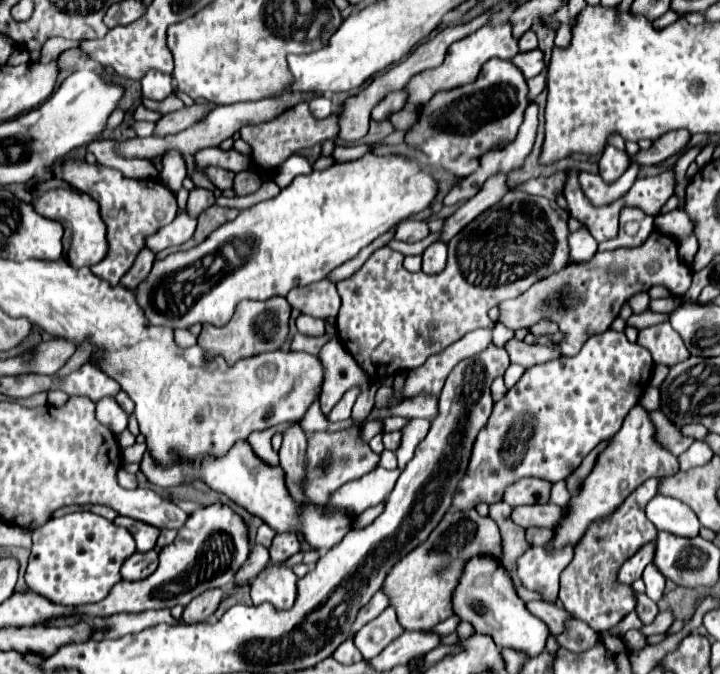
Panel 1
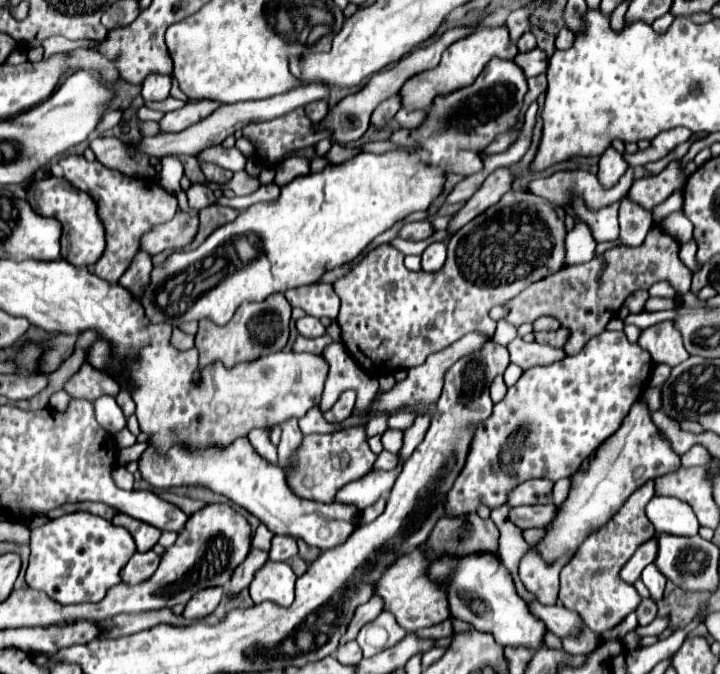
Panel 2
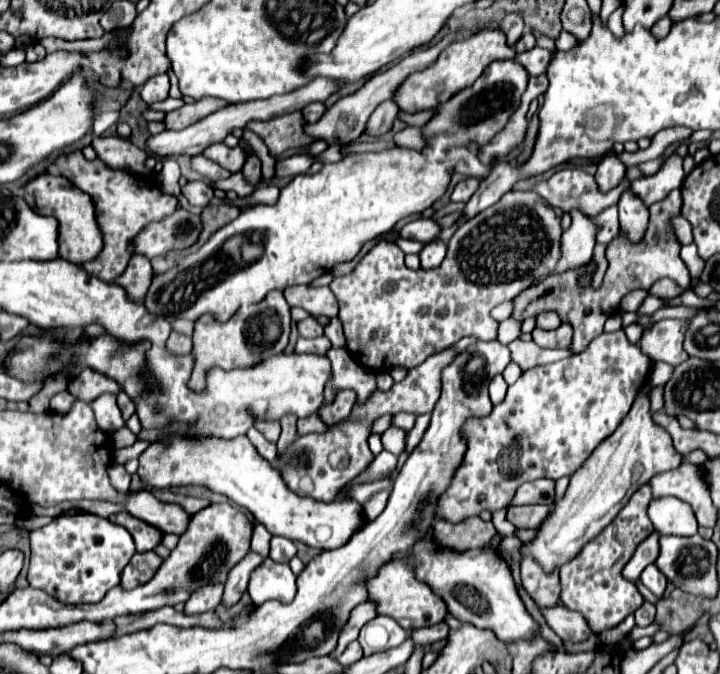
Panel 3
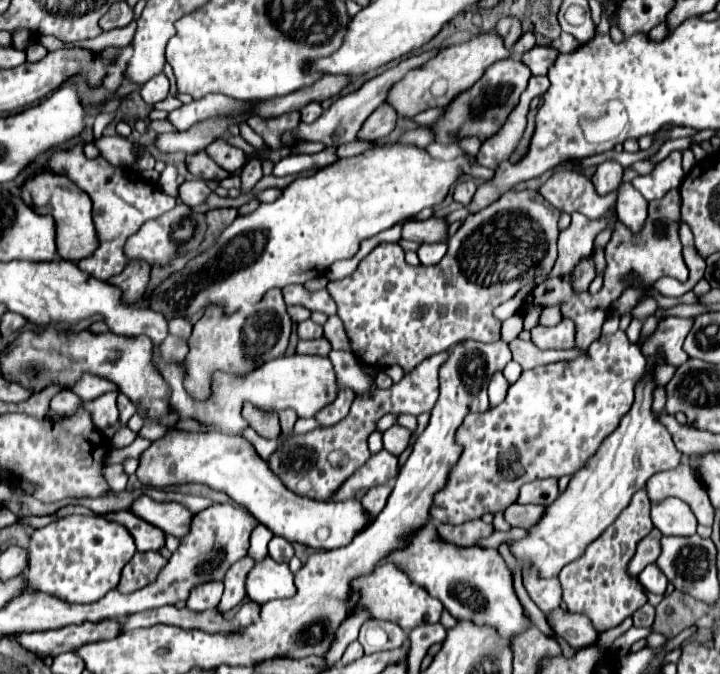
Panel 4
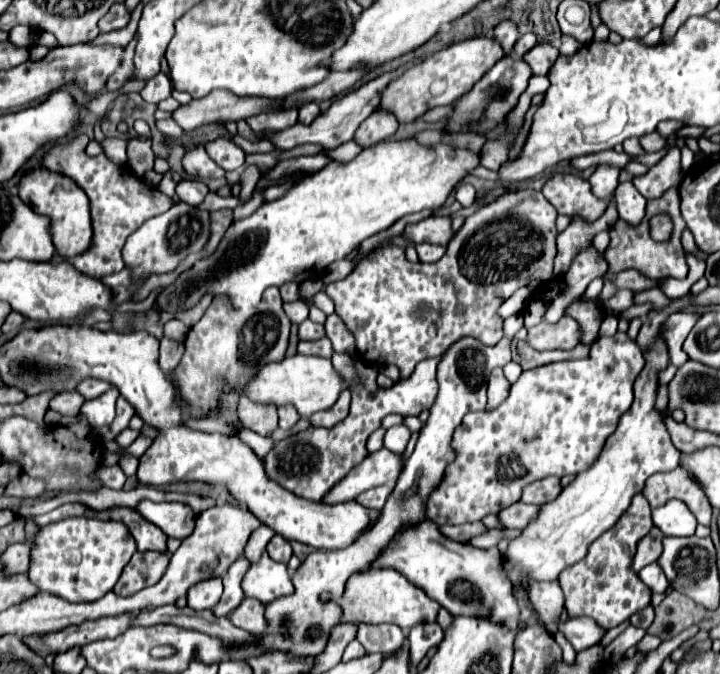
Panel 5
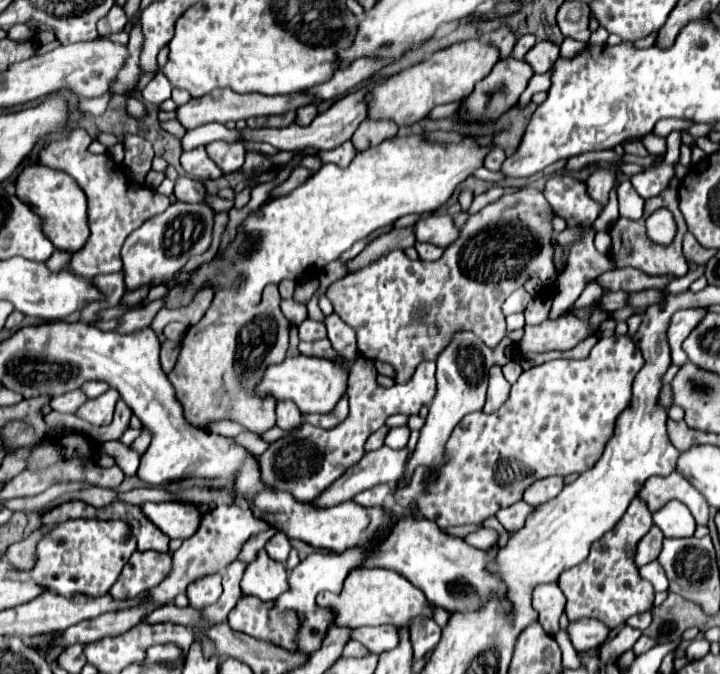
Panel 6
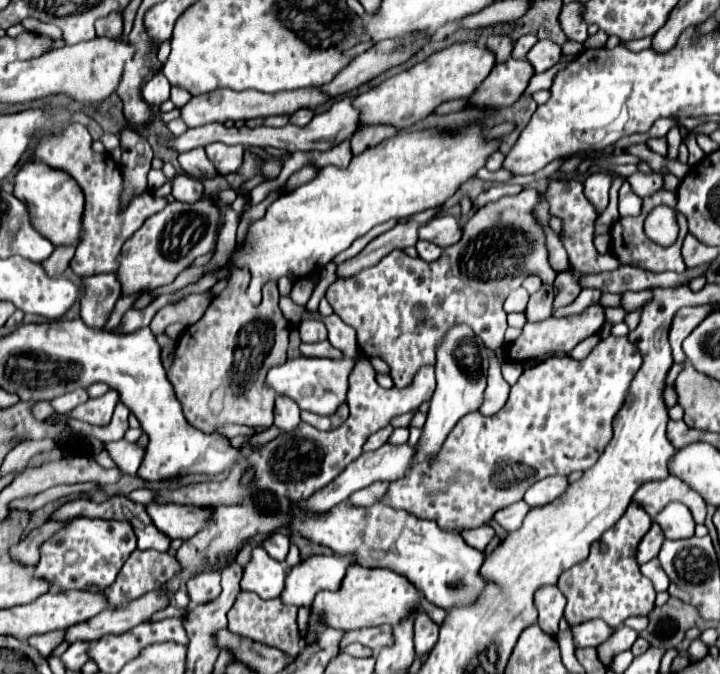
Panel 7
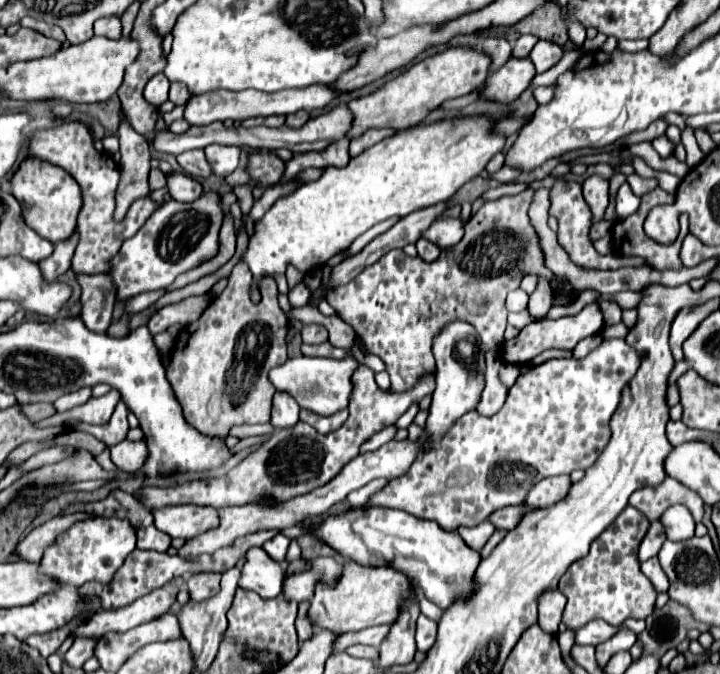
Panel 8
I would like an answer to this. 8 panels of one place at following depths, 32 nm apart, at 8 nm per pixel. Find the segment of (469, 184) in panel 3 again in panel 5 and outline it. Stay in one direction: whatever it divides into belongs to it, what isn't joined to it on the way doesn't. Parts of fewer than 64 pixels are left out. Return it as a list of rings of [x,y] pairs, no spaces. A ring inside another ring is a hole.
[[[460,184],[456,190],[456,200],[462,204],[462,208],[468,208],[474,202],[474,188],[468,184]]]

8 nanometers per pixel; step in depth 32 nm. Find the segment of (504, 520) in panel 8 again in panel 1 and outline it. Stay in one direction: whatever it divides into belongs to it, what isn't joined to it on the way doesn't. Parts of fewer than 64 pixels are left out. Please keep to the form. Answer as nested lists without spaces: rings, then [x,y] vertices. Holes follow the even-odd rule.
[[[536,504],[536,506],[516,506],[510,514],[512,522],[530,528],[530,526],[546,526],[554,528],[558,520],[564,516],[564,508],[556,504]]]

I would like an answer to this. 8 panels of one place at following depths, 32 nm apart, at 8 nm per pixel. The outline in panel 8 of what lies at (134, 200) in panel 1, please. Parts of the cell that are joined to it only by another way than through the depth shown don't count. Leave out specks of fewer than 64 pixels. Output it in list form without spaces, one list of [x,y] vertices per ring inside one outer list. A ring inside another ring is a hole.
[[[64,122],[48,130],[28,130],[26,146],[30,154],[64,168],[78,182],[82,190],[82,208],[78,214],[80,244],[72,258],[72,270],[84,272],[84,274],[100,274],[102,270],[108,270],[108,260],[120,250],[126,238],[134,236],[138,228],[142,228],[142,224],[148,220],[148,216],[154,212],[158,204],[154,204],[150,198],[136,200],[130,206],[126,218],[122,222],[114,222],[112,218],[112,212],[116,206],[114,194],[116,194],[116,184],[120,180],[118,164],[112,160],[108,152],[98,152],[94,148],[92,136],[78,122]]]

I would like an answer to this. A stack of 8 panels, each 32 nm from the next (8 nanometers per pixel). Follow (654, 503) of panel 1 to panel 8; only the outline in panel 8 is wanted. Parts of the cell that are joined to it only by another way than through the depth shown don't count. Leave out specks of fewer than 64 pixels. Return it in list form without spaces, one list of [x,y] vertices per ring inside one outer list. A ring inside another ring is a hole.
[[[672,506],[668,508],[668,512],[664,512],[664,516],[660,518],[664,528],[666,528],[666,536],[672,542],[680,542],[680,540],[688,540],[694,536],[694,518],[692,514],[684,508],[684,506]]]

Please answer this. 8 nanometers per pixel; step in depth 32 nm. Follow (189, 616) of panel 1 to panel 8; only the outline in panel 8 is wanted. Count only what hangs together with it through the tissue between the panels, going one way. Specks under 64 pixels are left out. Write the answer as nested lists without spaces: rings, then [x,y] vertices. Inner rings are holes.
[[[200,572],[200,574],[192,574],[186,582],[188,590],[190,590],[190,598],[194,602],[212,598],[218,594],[220,590],[220,574],[218,572]]]

